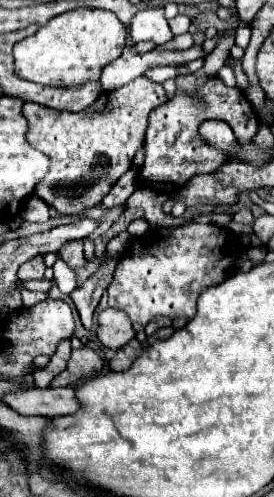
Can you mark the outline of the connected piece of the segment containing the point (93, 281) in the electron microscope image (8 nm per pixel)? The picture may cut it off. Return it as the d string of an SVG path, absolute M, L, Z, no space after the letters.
M114 265L100 267L90 279L84 281L82 287L78 287L78 289L72 291L72 301L74 301L74 305L76 305L78 313L80 313L82 325L86 329L92 329L94 311L96 311L96 307L100 303L100 297L104 293L106 285L110 285L110 281L112 281L112 273L114 273L112 267Z

